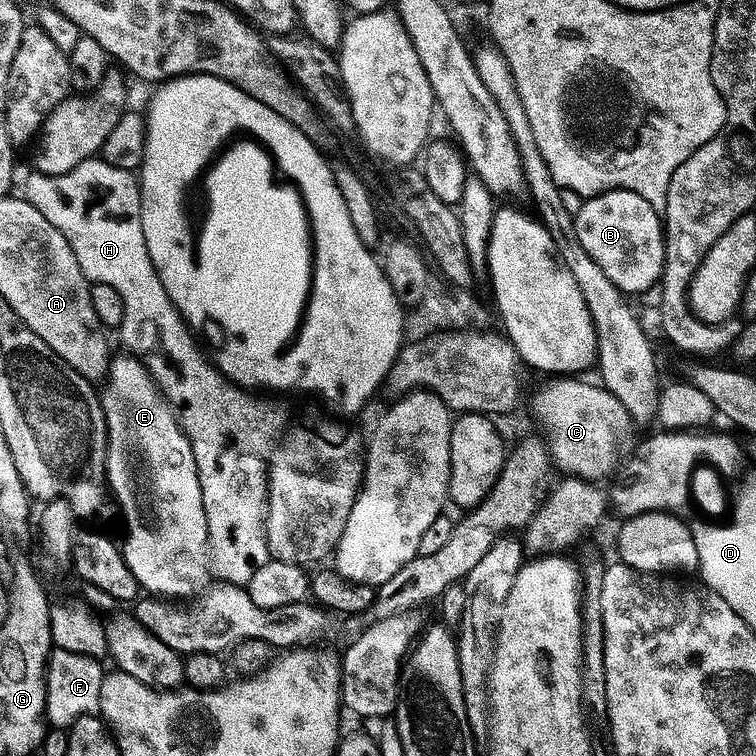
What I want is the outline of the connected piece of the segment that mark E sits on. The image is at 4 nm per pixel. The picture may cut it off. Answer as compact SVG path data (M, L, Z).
M130 354L123 355L117 355L111 361L106 376L108 384L100 392L104 428L108 432L104 474L111 497L113 494L126 522L127 534L122 542L122 551L131 573L145 593L163 600L194 600L207 593L212 586L214 565L204 495L193 447L180 427L175 409L164 399L145 365Z

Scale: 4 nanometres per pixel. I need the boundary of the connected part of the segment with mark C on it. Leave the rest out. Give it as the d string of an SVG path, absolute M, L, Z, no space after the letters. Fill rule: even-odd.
M556 378L553 384L548 384L536 397L532 400L532 412L536 415L536 420L540 423L540 428L543 439L548 445L548 453L552 456L553 465L557 469L560 468L564 471L563 475L568 478L575 478L577 480L586 480L589 482L604 482L604 479L615 477L618 469L621 467L622 461L633 451L634 445L637 443L638 437L636 438L636 432L638 432L637 425L633 424L630 414L626 414L626 406L622 406L622 402L618 402L618 398L614 398L614 394L610 394L607 388L603 386L597 386L595 388L592 384L583 384L583 379L580 378Z

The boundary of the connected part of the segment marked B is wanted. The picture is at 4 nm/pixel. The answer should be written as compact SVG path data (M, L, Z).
M607 192L601 196L585 199L580 213L575 213L578 242L586 254L602 270L614 286L629 297L638 298L644 291L661 283L664 279L664 259L666 258L666 226L661 213L633 192Z

